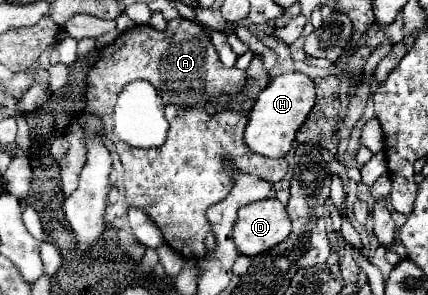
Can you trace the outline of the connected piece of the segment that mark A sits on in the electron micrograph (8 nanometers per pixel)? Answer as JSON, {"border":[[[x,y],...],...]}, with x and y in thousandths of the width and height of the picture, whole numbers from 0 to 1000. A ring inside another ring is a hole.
{"border":[[[409,61],[390,81],[386,108],[367,108],[353,88],[315,88],[311,102],[287,108],[264,149],[245,156],[234,186],[203,258],[203,346],[192,383],[236,393],[241,461],[273,495],[287,556],[292,692],[301,705],[339,712],[376,780],[386,827],[432,881],[465,895],[484,868],[479,800],[493,786],[479,719],[540,644],[540,603],[526,590],[516,536],[530,529],[568,583],[586,583],[629,617],[666,603],[675,556],[666,542],[605,529],[577,502],[568,481],[568,441],[577,427],[572,386],[544,373],[507,386],[479,380],[479,346],[493,325],[516,312],[563,312],[572,292],[572,244],[530,237],[512,210],[484,108],[451,68]],[[315,264],[353,278],[386,353],[395,447],[371,502],[311,502],[283,481],[269,454],[264,380],[273,325]]]}

